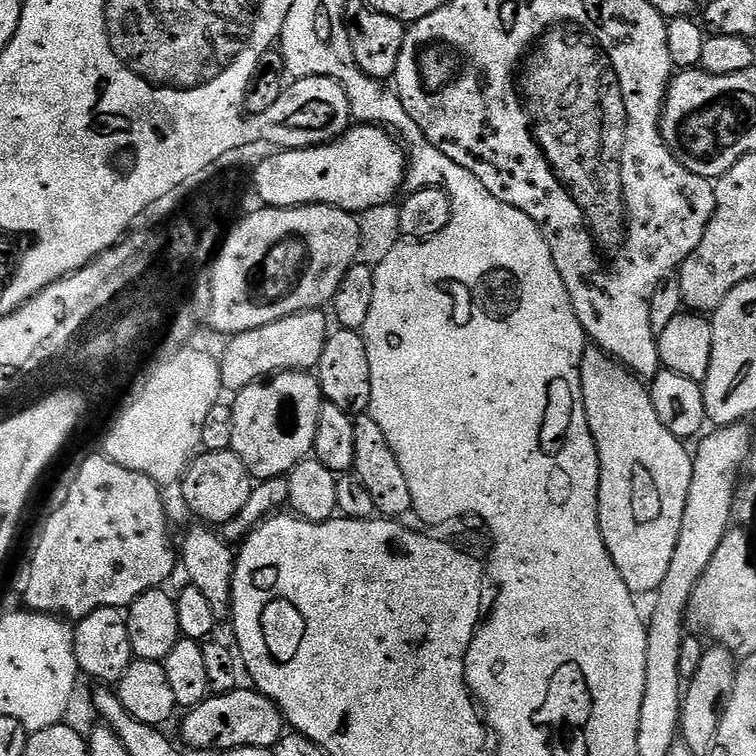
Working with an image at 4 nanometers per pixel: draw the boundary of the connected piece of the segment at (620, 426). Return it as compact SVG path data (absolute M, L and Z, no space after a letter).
M585 347L580 363L580 385L586 422L598 450L598 526L633 594L655 593L670 570L674 546L682 530L682 514L690 494L693 453L658 418L651 391L636 373L607 356L601 348Z

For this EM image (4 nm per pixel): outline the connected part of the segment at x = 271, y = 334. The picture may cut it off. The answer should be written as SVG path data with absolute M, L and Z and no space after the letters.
M320 310L290 314L278 322L270 322L266 326L258 326L231 337L224 353L218 356L221 385L227 391L229 388L229 393L235 394L255 380L263 380L276 372L315 369L330 335L329 317L324 317L324 314Z

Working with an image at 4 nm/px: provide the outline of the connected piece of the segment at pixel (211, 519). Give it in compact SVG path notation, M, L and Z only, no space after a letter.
M231 450L227 452L205 452L193 456L188 464L188 469L179 481L178 489L184 495L184 504L197 516L197 521L208 526L221 526L234 519L246 501L254 487L254 481L242 466L242 458Z

